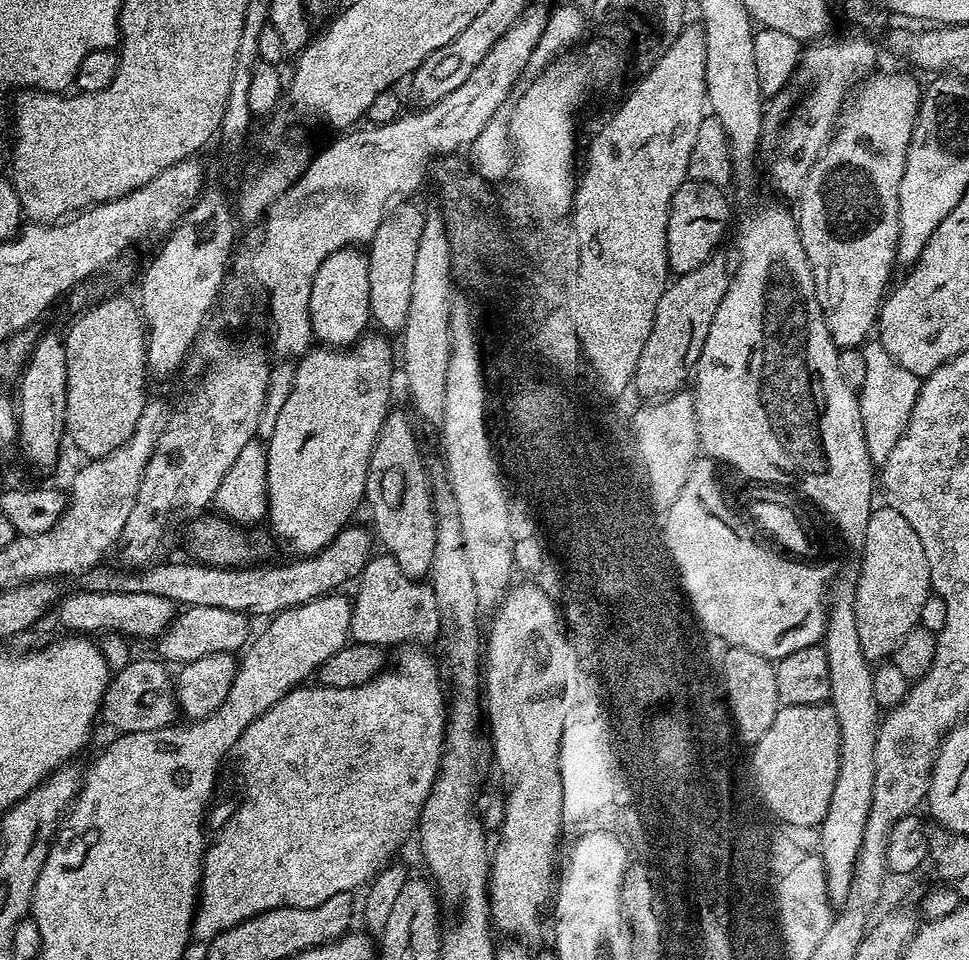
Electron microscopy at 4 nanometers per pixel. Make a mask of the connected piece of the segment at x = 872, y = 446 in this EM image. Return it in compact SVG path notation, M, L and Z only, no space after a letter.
M868 342L862 351L866 358L866 382L858 390L860 413L866 438L866 450L873 465L883 466L888 455L908 425L910 414L920 394L921 377L910 374L879 342Z

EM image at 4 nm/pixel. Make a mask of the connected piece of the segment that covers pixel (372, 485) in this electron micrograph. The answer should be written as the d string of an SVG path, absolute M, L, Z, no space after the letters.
M389 411L370 454L364 500L372 507L371 527L379 543L380 540L384 543L383 551L394 557L408 576L424 578L432 570L436 545L433 491L433 485L428 485L428 472L420 457L420 444L412 433L412 424L407 414Z

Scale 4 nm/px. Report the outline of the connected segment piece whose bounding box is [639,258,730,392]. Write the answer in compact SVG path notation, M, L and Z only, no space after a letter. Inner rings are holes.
M720 258L708 260L698 270L677 275L664 289L662 298L658 302L659 319L656 321L655 335L648 341L647 352L640 361L639 383L648 392L666 392L669 388L675 388L676 384L683 380L684 372L688 365L696 366L698 358L702 354L702 346L706 342L706 334L710 332L710 322L722 302L730 283L730 268L720 261Z

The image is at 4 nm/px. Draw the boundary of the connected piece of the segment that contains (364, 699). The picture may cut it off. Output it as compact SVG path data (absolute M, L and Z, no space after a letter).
M404 646L399 649L400 652L396 656L396 669L393 672L389 670L381 671L375 679L372 679L366 684L355 685L352 689L332 689L323 686L315 686L316 688L308 688L309 686L301 686L294 688L286 693L278 702L274 702L274 706L270 706L270 710L263 712L254 722L250 722L250 726L246 726L246 730L240 736L238 745L238 753L240 752L240 776L244 779L244 801L236 808L236 813L229 818L224 824L224 829L220 832L220 837L216 841L207 845L204 853L204 867L202 869L202 879L198 889L198 903L196 905L196 914L192 917L192 936L195 939L200 939L201 942L213 940L220 932L230 930L234 926L238 926L242 922L246 922L250 918L254 918L263 912L269 912L272 908L317 908L323 904L327 904L329 900L335 900L338 894L343 892L352 894L355 893L355 888L363 889L372 883L381 869L393 859L391 857L396 852L396 847L407 838L408 835L417 831L420 815L424 810L424 803L430 794L430 790L436 781L436 775L440 773L440 759L444 753L444 721L446 719L446 684L442 679L442 668L439 663L435 664L430 657L427 656L425 649L420 646Z

